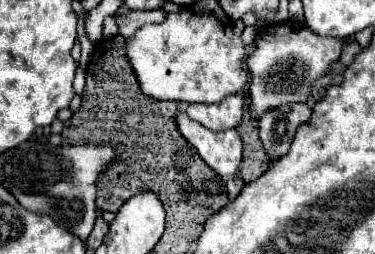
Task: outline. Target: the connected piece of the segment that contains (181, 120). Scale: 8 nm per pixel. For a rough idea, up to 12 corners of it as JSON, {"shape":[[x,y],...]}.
{"shape":[[177,113],[179,133],[217,175],[241,165],[235,129],[209,131]]}

